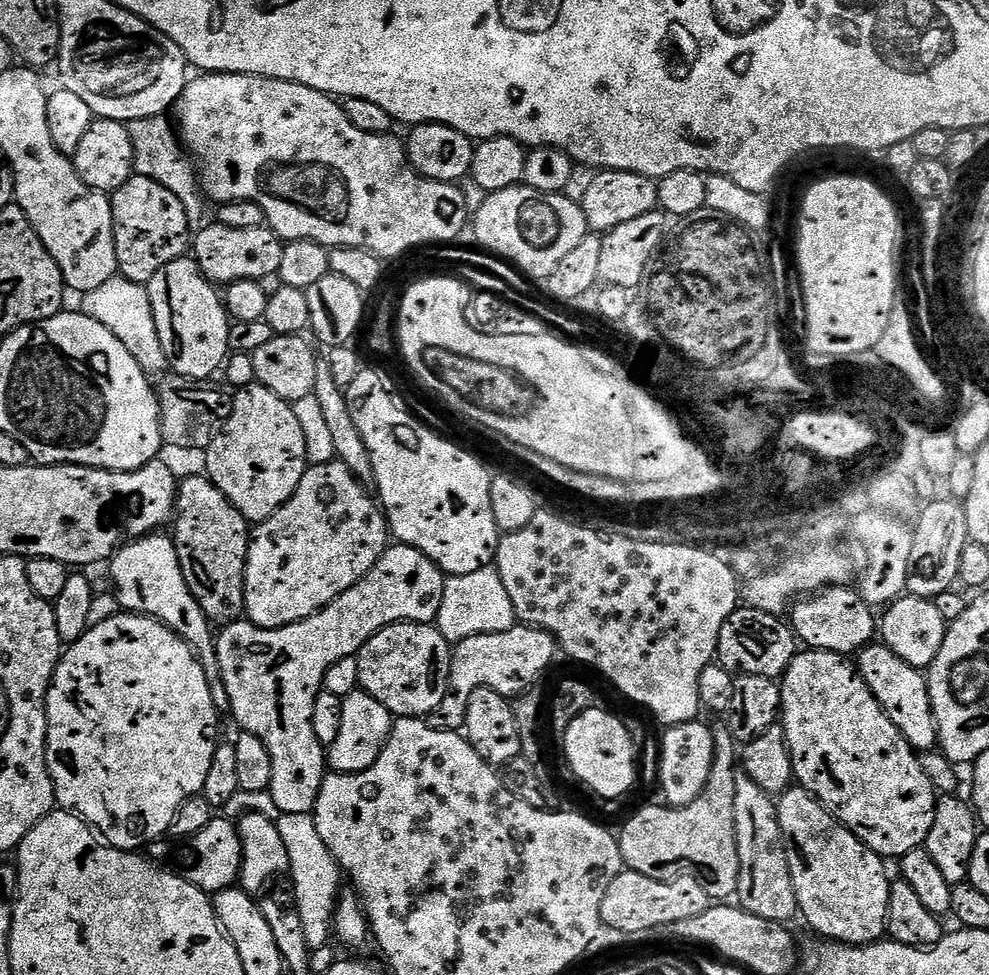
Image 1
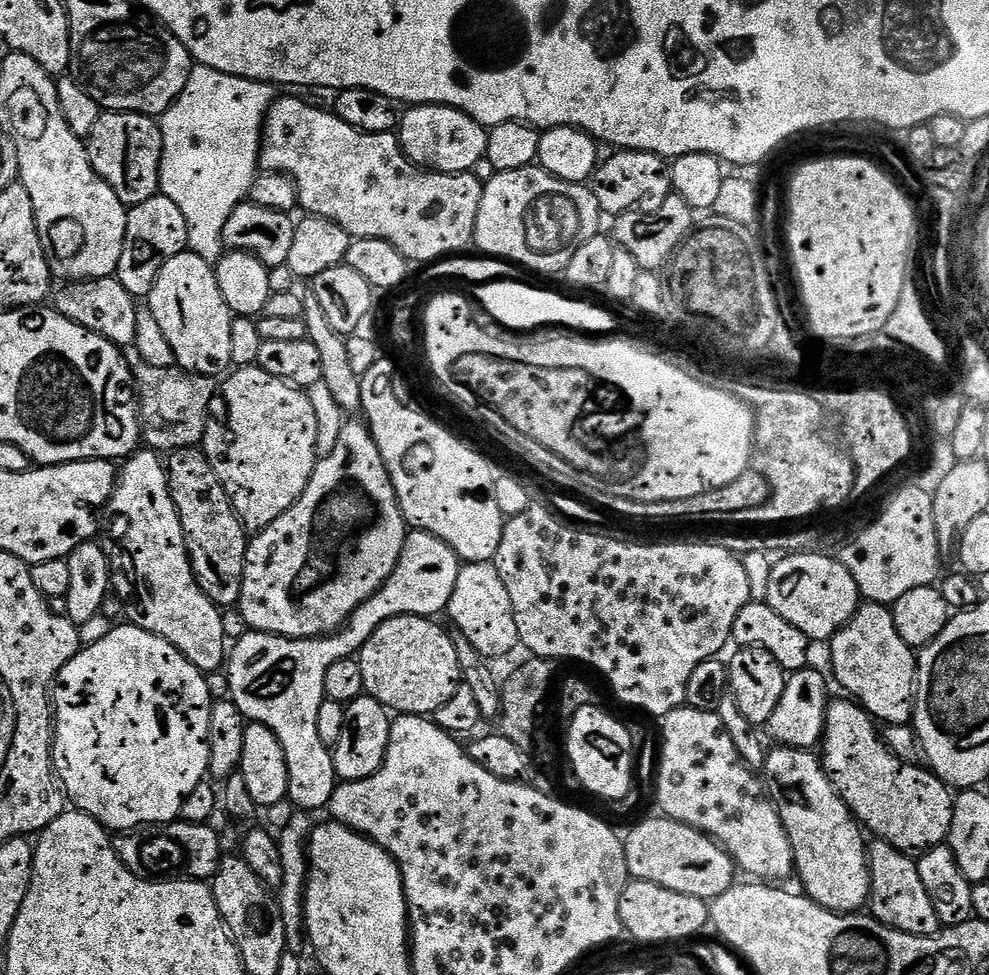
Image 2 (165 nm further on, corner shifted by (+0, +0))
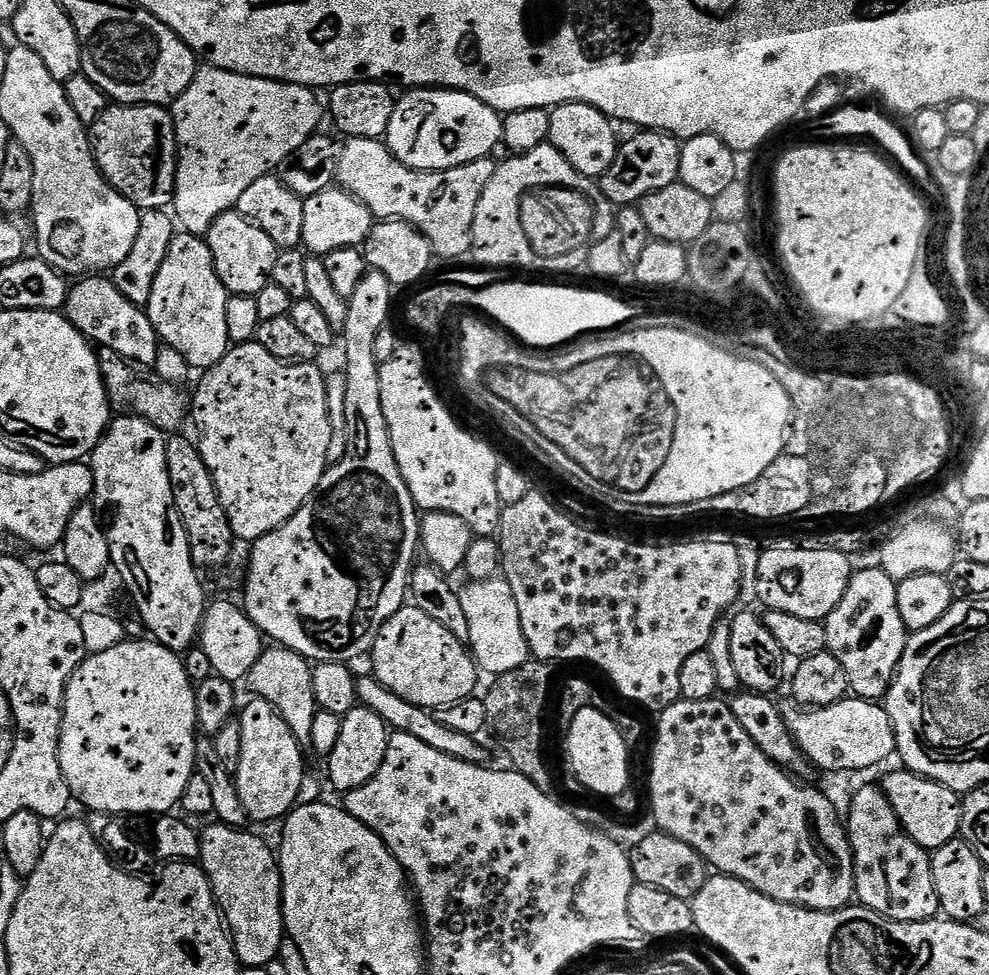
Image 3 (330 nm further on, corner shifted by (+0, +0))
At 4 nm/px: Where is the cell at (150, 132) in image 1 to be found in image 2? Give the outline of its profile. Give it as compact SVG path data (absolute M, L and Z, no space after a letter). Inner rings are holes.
M196 64L184 87L184 93L159 117L162 134L162 162L160 163L160 192L178 210L188 223L188 247L208 265L215 267L224 253L222 230L226 230L226 218L234 214L239 204L248 200L248 191L258 175L260 141L264 119L278 99L278 92L271 84L247 80L234 74L222 74L205 64Z

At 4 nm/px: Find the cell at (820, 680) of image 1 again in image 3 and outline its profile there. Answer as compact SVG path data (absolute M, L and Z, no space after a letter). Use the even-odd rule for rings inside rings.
M899 771L890 773L882 781L882 787L884 797L900 820L901 829L906 836L908 832L907 839L925 850L946 846L946 842L957 839L960 836L961 797L945 784L927 780L925 776L918 776L915 772Z

